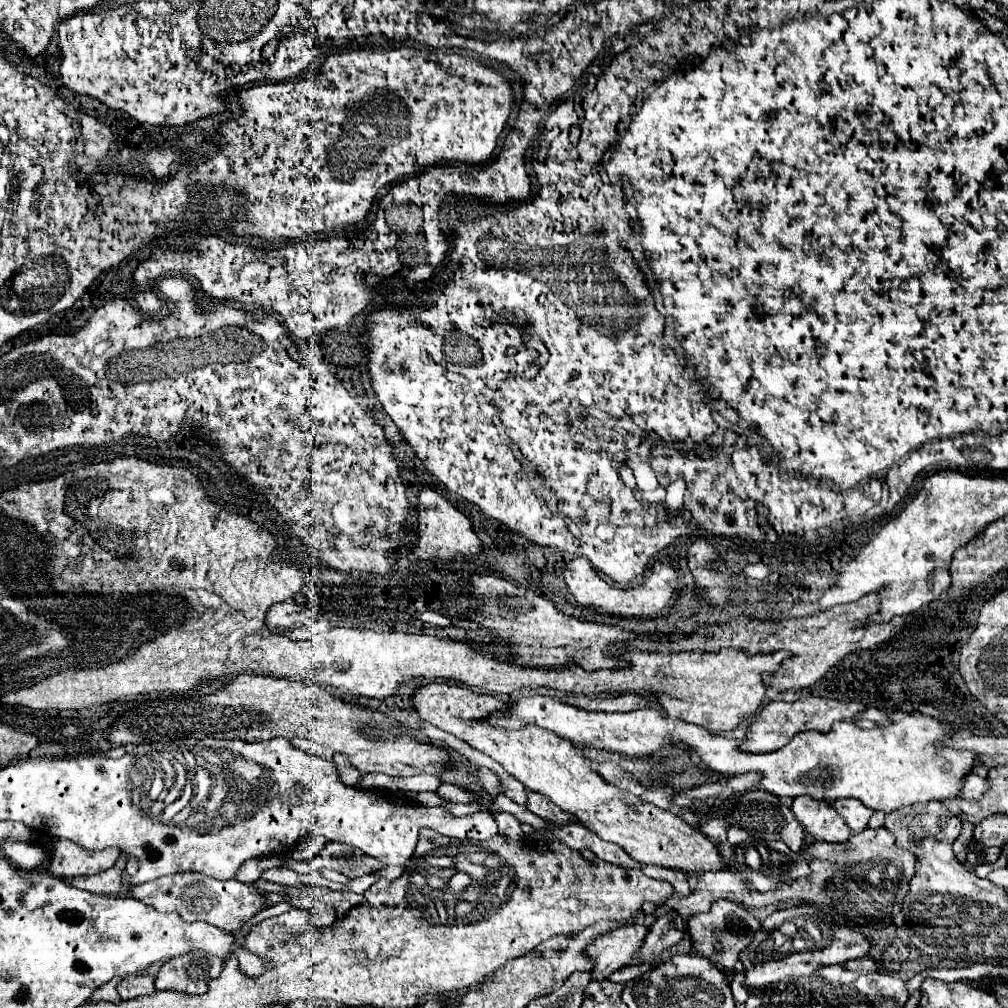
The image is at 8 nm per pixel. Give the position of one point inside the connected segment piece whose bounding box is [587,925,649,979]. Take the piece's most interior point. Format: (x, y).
(613, 951)

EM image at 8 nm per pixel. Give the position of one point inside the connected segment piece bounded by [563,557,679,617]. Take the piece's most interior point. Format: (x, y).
(653, 595)

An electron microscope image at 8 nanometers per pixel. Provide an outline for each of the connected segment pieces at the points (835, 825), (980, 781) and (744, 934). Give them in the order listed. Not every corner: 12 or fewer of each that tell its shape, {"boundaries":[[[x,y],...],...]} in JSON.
{"boundaries":[[[803,795],[791,811],[817,841],[845,843],[851,829],[829,803]],[[977,773],[965,779],[959,799],[979,801],[987,783]],[[735,901],[691,917],[693,951],[725,969],[761,929]]]}

